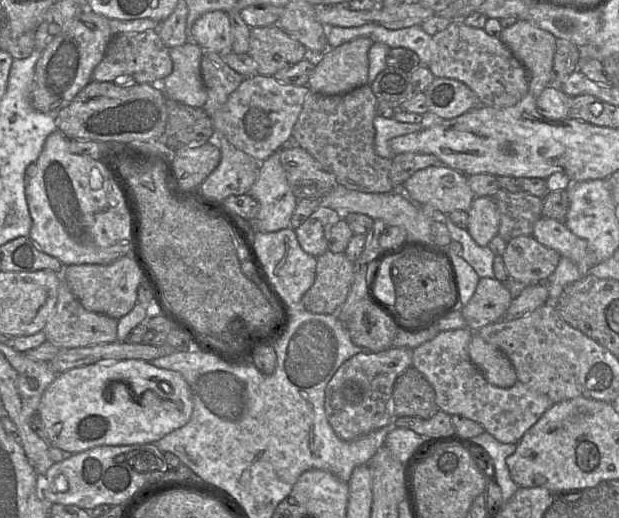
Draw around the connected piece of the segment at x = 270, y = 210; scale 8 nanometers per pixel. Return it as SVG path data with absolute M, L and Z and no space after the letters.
M276 151L274 152L273 154L271 154L266 160L264 160L263 162L261 162L259 164L259 167L258 167L258 177L255 181L255 183L252 185L251 189L249 190L249 194L257 201L258 203L258 213L257 213L257 216L255 218L254 221L249 221L249 222L254 222L255 223L255 228L257 231L260 231L260 232L276 232L276 231L279 231L279 230L282 230L282 229L285 229L285 228L288 228L290 227L290 221L291 221L291 218L292 218L292 215L293 215L293 212L295 210L295 207L296 207L296 204L298 202L298 199L295 197L295 195L293 194L292 190L291 190L291 187L288 183L288 180L287 180L287 176L286 176L286 172L282 166L282 163L281 163L281 160L280 160L280 151Z

